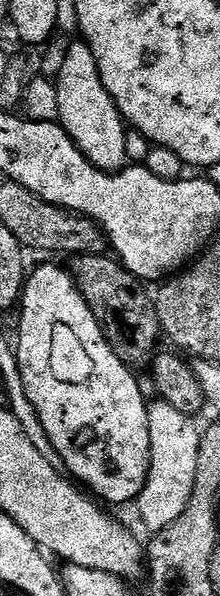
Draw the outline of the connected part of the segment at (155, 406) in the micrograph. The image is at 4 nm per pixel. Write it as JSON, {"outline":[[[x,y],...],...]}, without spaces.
{"outline":[[[161,399],[153,400],[149,411],[149,475],[136,502],[136,508],[150,529],[149,532],[162,532],[184,513],[184,507],[195,487],[196,466],[199,459],[201,432],[199,426],[190,421],[189,416],[176,412]]]}

